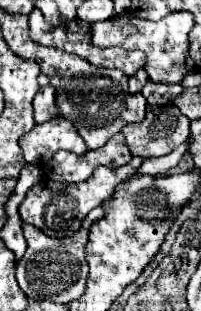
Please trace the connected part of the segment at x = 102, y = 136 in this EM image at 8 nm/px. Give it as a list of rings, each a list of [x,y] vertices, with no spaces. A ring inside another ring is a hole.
[[[112,68],[112,76],[70,76],[62,86],[56,86],[60,92],[56,96],[56,106],[60,114],[70,120],[86,146],[96,150],[104,146],[114,134],[118,134],[126,124],[144,120],[146,100],[144,96],[128,92],[128,78],[120,70]]]

